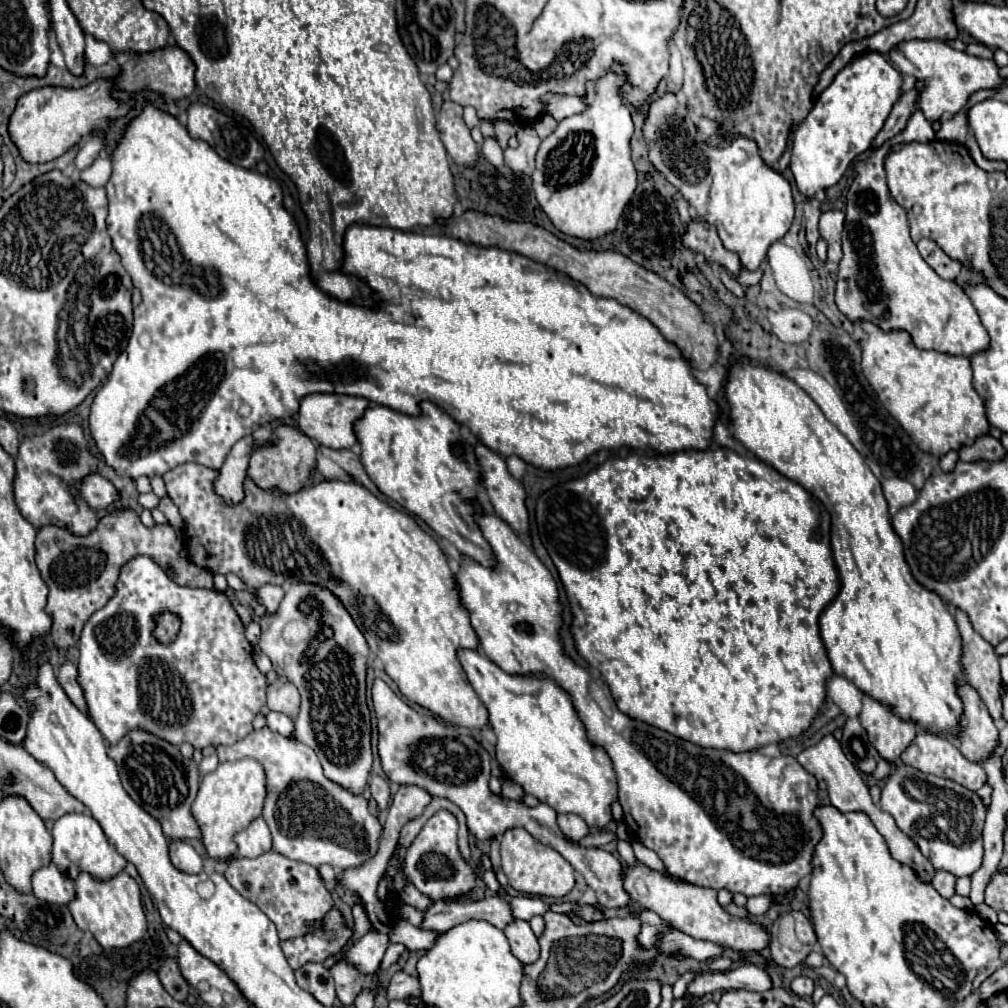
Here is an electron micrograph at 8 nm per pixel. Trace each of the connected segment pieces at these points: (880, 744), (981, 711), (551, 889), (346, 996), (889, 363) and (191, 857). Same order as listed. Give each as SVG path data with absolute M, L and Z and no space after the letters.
M864 695L860 721L874 749L878 749L880 757L890 763L900 761L902 753L912 745L918 731L914 723L902 721L890 711L890 707L874 701L868 695Z
M966 681L960 683L958 693L964 701L962 733L958 735L960 751L966 759L974 763L986 761L994 753L994 749L1000 745L998 727L994 725L984 701Z
M522 827L508 829L502 837L502 869L510 881L510 885L528 895L544 895L544 897L564 897L574 887L574 869L572 865L552 847L534 841L530 833Z
M346 961L334 963L330 973L336 981L336 995L338 995L338 999L342 1001L344 1007L350 1007L364 989L370 989L372 993L378 993L378 989L382 987L378 973L364 975L354 965L350 965Z
M868 321L860 325L868 333L868 339L860 343L862 371L882 405L902 425L918 449L942 457L948 451L970 445L974 437L990 433L986 405L982 405L982 397L978 397L972 385L970 361L966 357L922 351L912 345L910 335L904 331L884 333Z
M170 841L170 859L180 871L186 871L186 873L202 871L202 857L186 841Z

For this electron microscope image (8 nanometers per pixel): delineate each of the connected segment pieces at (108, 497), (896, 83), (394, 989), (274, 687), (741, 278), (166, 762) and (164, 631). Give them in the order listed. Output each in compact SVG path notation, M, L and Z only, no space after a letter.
M88 475L82 481L82 497L92 509L108 509L114 501L120 501L116 487L102 475Z
M864 53L854 57L818 97L814 109L794 133L790 169L798 191L812 199L816 193L836 185L850 161L870 147L900 95L902 77L882 55Z
M398 971L390 979L388 999L408 999L408 997L420 999L420 995L422 995L422 991L420 991L420 985L418 985L418 977L408 975L404 971Z
M278 677L272 685L268 685L268 703L266 705L270 707L270 711L278 711L278 713L284 713L294 719L298 715L298 705L300 705L296 685L290 685L290 681L286 681L286 677Z
M742 269L736 275L736 281L742 283L742 285L756 285L760 281L760 277L762 277L762 269L758 269L758 271L746 271L746 269Z
M132 729L118 741L108 747L108 755L116 761L118 773L126 793L156 821L160 821L166 837L176 839L200 839L202 831L198 821L194 821L190 805L196 799L200 787L198 765L192 759L182 757L176 745L146 733L144 729Z
M164 613L156 619L156 639L162 641L162 643L170 643L176 633L180 629L180 619L176 615L170 615L170 613Z

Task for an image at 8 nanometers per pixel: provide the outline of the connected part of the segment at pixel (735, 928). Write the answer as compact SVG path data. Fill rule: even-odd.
M638 863L636 867L624 867L624 889L630 893L632 901L638 901L646 909L658 913L666 923L678 927L682 933L694 939L712 941L716 945L722 945L724 949L732 949L740 953L760 953L770 945L770 933L766 931L766 927L726 913L716 901L714 889L672 881L666 875L652 871L642 863Z

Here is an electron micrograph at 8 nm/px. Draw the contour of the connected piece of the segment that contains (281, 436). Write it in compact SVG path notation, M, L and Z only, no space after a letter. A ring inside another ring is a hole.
M280 425L276 429L276 437L278 437L276 439L278 443L274 443L272 447L262 447L250 455L248 477L260 489L272 491L276 487L284 495L294 495L312 483L312 473L316 469L316 445L302 431L294 427L286 427L286 425Z

